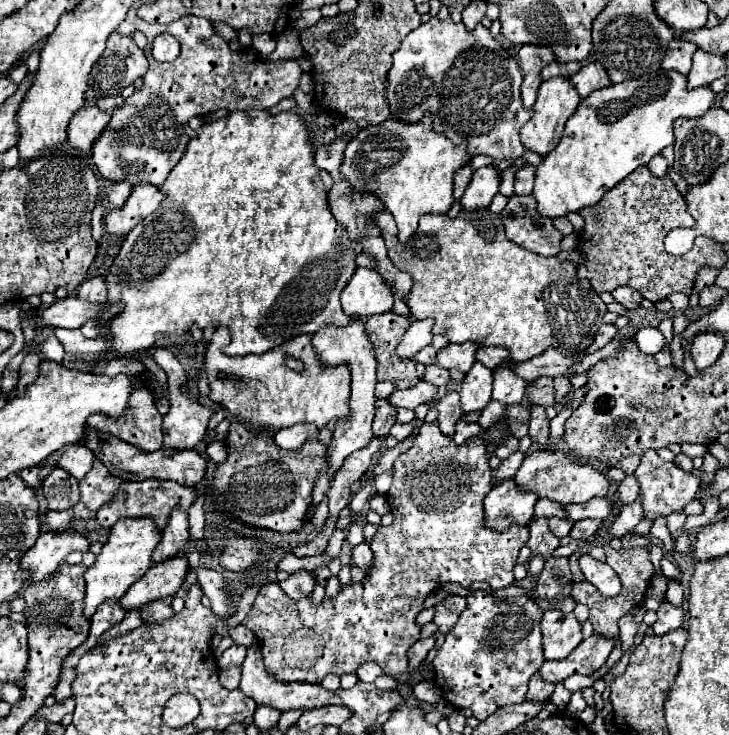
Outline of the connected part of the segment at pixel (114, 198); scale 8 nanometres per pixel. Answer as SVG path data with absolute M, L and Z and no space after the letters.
M118 181L118 183L112 183L106 191L108 195L108 201L114 205L114 207L124 207L126 199L130 197L132 193L132 185L126 183L126 181Z

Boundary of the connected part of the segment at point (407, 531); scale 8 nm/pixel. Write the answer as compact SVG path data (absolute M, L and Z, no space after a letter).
M436 421L424 423L414 447L400 455L394 463L392 487L386 495L394 523L380 527L372 539L372 567L362 583L342 585L340 593L334 597L324 597L320 605L312 603L312 595L304 599L290 599L278 583L266 583L250 613L244 619L248 627L260 641L264 663L270 675L280 681L304 681L320 683L328 673L356 673L356 669L366 663L378 663L386 675L398 677L406 673L408 659L406 651L418 641L420 625L416 625L416 615L424 609L424 599L446 583L456 583L460 587L470 587L472 583L486 581L492 589L502 589L514 583L512 567L518 559L520 549L530 539L528 525L512 523L506 531L494 531L486 527L484 519L484 497L492 489L492 469L488 465L486 441L478 435L458 445L452 437L444 435Z

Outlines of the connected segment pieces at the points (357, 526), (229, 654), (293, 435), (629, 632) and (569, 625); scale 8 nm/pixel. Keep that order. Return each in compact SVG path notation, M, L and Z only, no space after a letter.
M354 521L354 523L350 525L350 529L348 529L348 543L350 543L352 547L364 541L364 525L366 525L364 521Z
M234 643L230 649L226 649L226 651L222 653L222 659L218 661L218 667L224 669L224 667L228 667L228 665L242 665L244 657L246 657L246 647Z
M296 423L292 427L280 429L276 433L276 445L284 449L298 449L308 439L314 439L318 435L318 427L314 423Z
M638 607L638 609L632 609L630 613L626 613L620 619L620 643L622 643L624 653L632 647L634 635L636 635L638 625L642 623L642 617L644 617L645 613L646 609L644 607Z
M550 609L542 617L542 635L544 635L544 657L546 659L564 659L574 647L584 639L582 623L574 617L574 613L562 613L558 609Z

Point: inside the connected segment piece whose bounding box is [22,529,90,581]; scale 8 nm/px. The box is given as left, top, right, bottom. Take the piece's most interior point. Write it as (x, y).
(51, 549)

